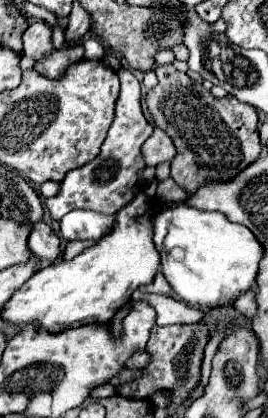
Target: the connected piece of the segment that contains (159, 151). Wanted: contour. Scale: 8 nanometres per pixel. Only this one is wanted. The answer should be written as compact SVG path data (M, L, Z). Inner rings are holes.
M154 128L150 138L142 146L142 156L144 156L146 166L156 166L160 162L170 162L174 158L174 154L176 154L176 148L174 148L170 136L160 128Z

